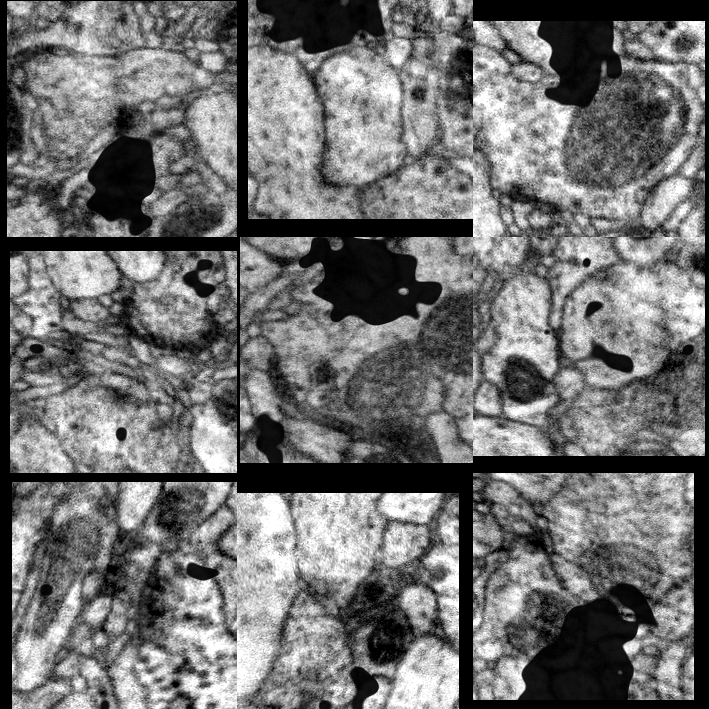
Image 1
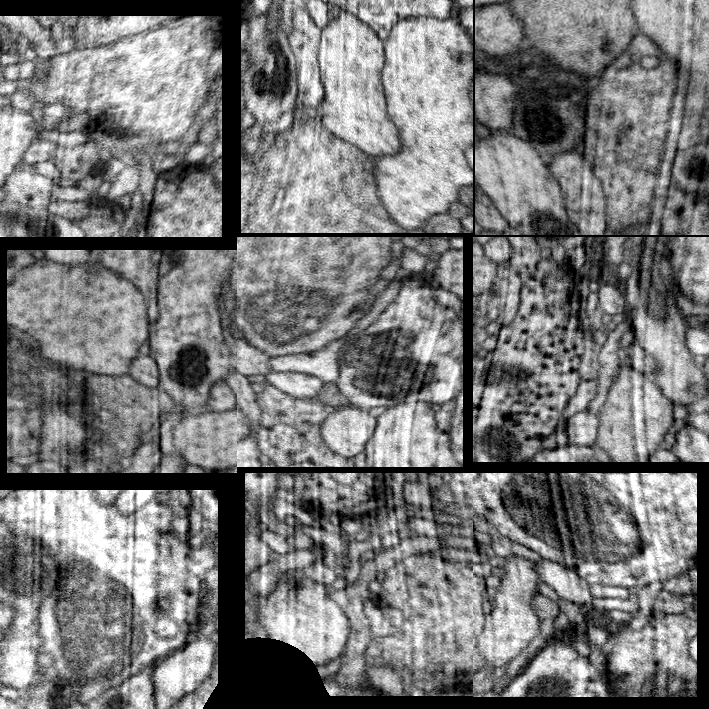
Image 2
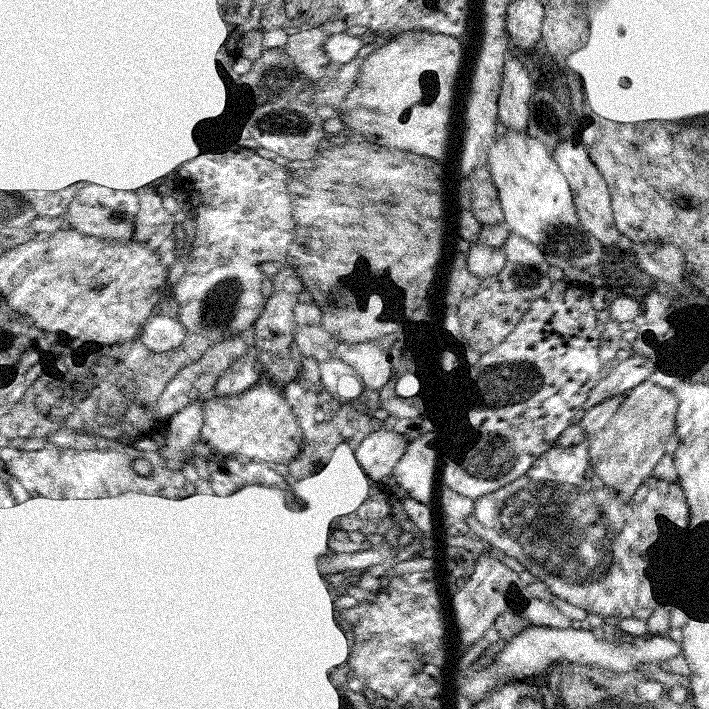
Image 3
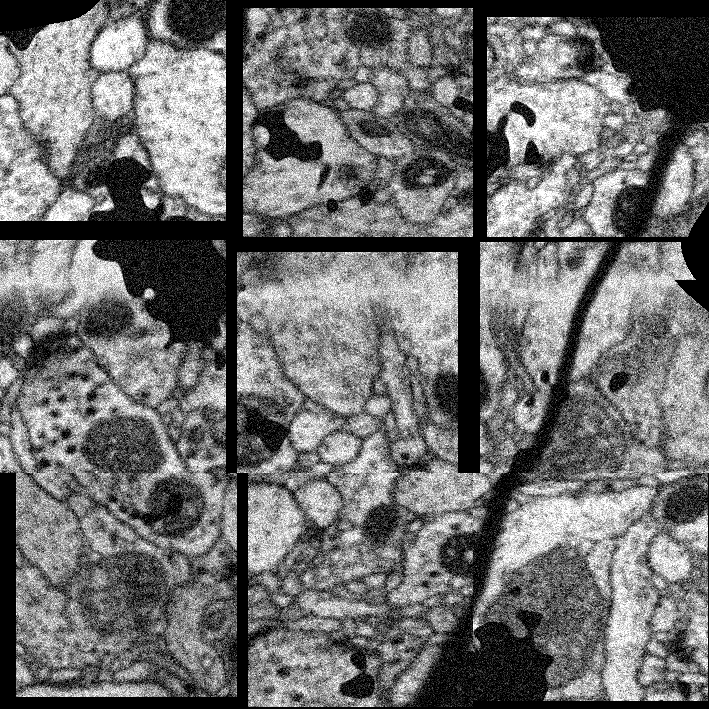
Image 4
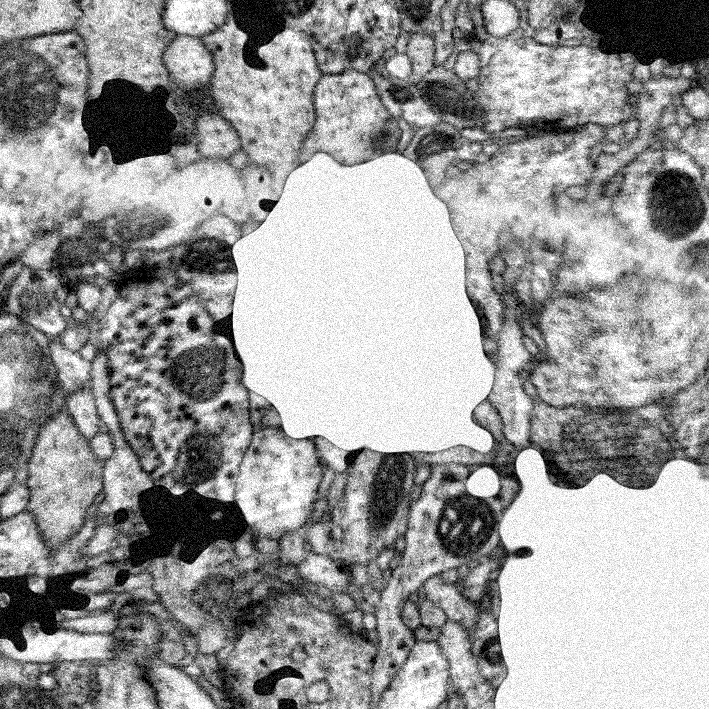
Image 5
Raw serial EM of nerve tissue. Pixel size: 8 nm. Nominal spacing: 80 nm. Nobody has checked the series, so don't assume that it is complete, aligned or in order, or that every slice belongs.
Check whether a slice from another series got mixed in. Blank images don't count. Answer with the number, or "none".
none

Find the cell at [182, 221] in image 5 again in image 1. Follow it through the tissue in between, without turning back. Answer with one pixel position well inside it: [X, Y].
[427, 681]

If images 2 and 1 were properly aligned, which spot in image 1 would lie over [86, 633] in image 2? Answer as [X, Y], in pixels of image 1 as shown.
[401, 399]

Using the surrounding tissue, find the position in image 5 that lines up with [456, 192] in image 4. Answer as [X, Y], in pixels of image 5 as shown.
[459, 160]

